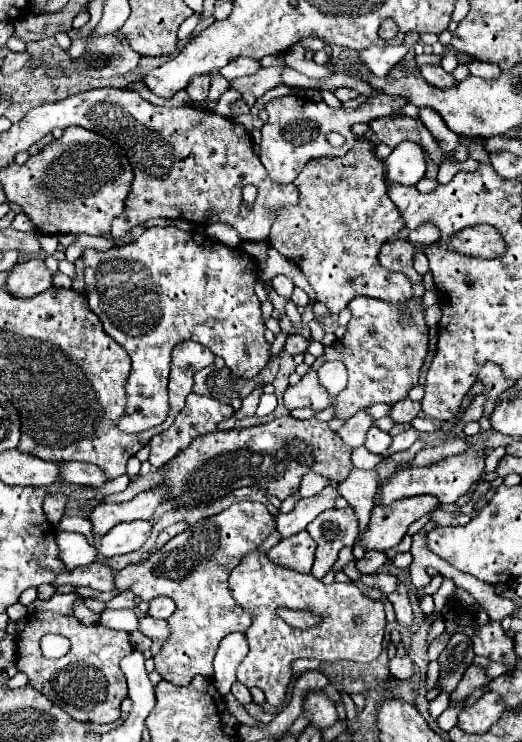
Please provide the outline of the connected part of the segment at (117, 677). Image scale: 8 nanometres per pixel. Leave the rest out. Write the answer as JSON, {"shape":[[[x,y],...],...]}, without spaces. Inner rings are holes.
{"shape":[[[32,613],[22,633],[16,637],[18,659],[16,665],[28,675],[28,683],[50,695],[76,721],[92,721],[98,725],[112,723],[120,717],[120,703],[126,699],[126,679],[120,669],[120,659],[130,655],[132,643],[126,631],[114,631],[104,625],[82,625],[76,617],[62,617],[58,613]],[[48,633],[58,633],[70,639],[72,649],[66,657],[46,659],[40,649],[40,639]]]}

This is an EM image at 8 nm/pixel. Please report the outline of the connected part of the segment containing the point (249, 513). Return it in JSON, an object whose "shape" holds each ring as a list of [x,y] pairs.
{"shape":[[[238,501],[218,515],[188,525],[184,533],[172,537],[162,549],[150,553],[148,559],[116,573],[116,589],[128,589],[142,601],[166,595],[176,603],[176,611],[168,619],[172,635],[154,657],[156,671],[166,681],[188,685],[194,675],[210,677],[214,673],[212,659],[220,641],[234,631],[244,633],[252,625],[252,615],[232,599],[228,577],[236,563],[240,563],[248,551],[260,547],[272,531],[276,531],[276,521],[266,505]]]}

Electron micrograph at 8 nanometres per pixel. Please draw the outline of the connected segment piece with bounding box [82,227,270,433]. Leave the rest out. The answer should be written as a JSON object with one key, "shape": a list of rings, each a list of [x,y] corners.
{"shape":[[[152,227],[152,229],[146,229],[134,243],[128,243],[124,247],[112,247],[108,251],[96,251],[96,249],[86,249],[84,255],[84,275],[86,275],[86,297],[88,297],[88,305],[90,309],[98,315],[98,319],[102,321],[104,325],[104,331],[118,343],[122,345],[130,359],[132,359],[132,371],[130,371],[130,377],[128,377],[128,383],[126,383],[126,411],[124,415],[116,421],[116,429],[122,431],[122,433],[140,433],[140,431],[146,431],[146,429],[152,429],[160,423],[164,423],[166,415],[169,411],[168,401],[168,380],[170,373],[170,355],[172,355],[172,349],[182,343],[182,341],[196,341],[196,343],[202,343],[204,347],[208,347],[214,355],[220,355],[224,357],[226,361],[226,367],[232,371],[232,375],[236,377],[244,377],[244,379],[252,379],[268,361],[270,361],[270,344],[266,341],[264,332],[266,330],[264,320],[262,318],[261,303],[254,295],[254,283],[256,283],[256,265],[252,263],[252,259],[248,257],[248,253],[244,253],[242,249],[232,249],[232,247],[226,247],[218,241],[212,241],[204,235],[198,235],[196,231],[180,231],[178,227]]]}

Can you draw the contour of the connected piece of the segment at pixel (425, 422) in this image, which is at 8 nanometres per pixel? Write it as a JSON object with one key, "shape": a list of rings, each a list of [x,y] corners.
{"shape":[[[416,417],[410,425],[412,425],[416,431],[420,431],[420,433],[432,433],[432,431],[438,429],[438,427],[436,427],[430,419],[426,419],[426,417]]]}

